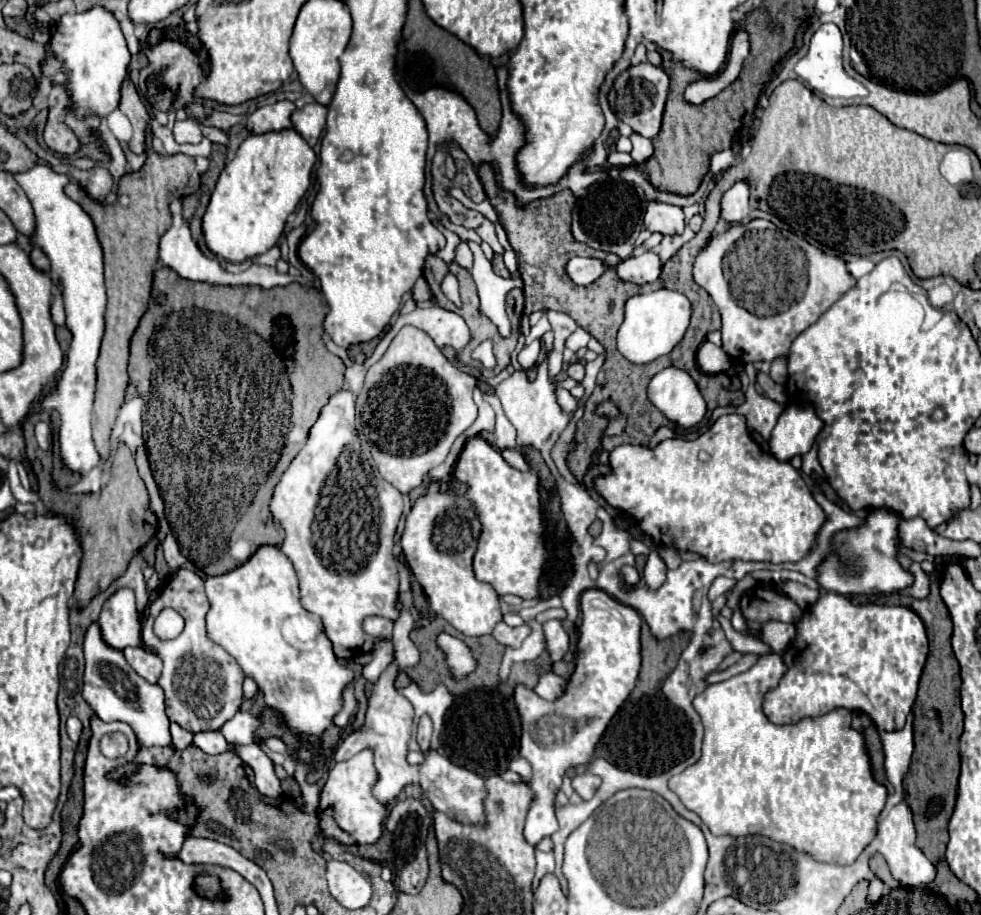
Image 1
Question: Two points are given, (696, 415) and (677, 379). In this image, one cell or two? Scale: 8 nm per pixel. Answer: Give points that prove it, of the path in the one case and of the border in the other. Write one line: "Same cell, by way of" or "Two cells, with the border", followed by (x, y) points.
Same cell, by way of (696, 414)

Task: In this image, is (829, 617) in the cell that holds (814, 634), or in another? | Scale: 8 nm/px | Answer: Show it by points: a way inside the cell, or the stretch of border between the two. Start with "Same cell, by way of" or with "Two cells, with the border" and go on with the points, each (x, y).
Same cell, by way of (819, 625)

